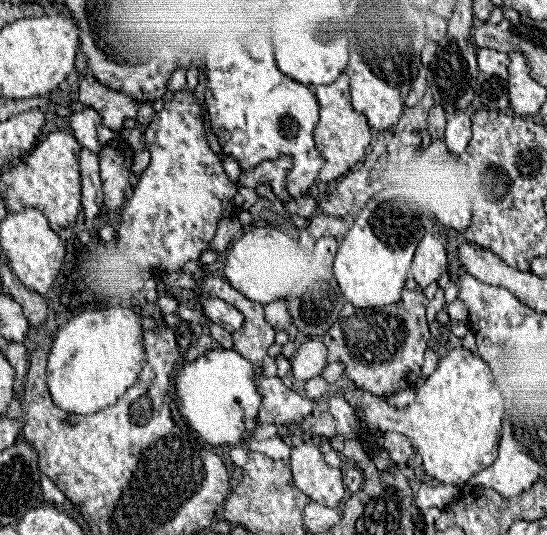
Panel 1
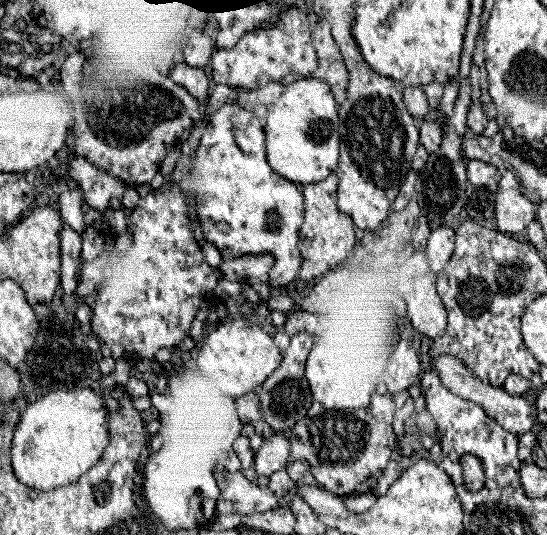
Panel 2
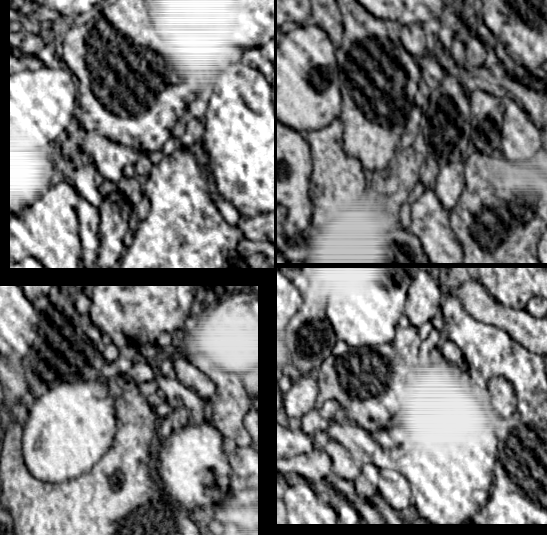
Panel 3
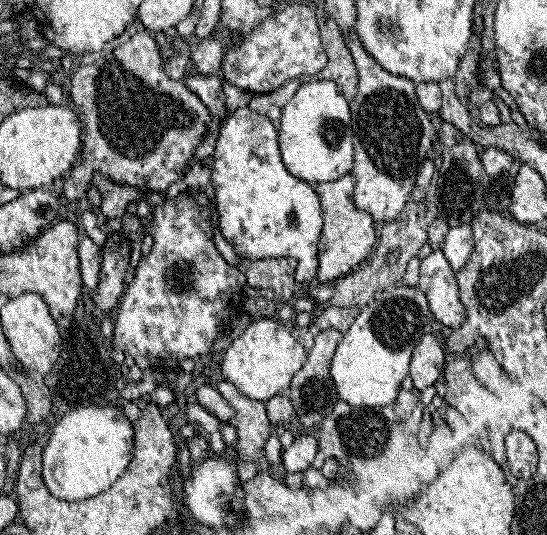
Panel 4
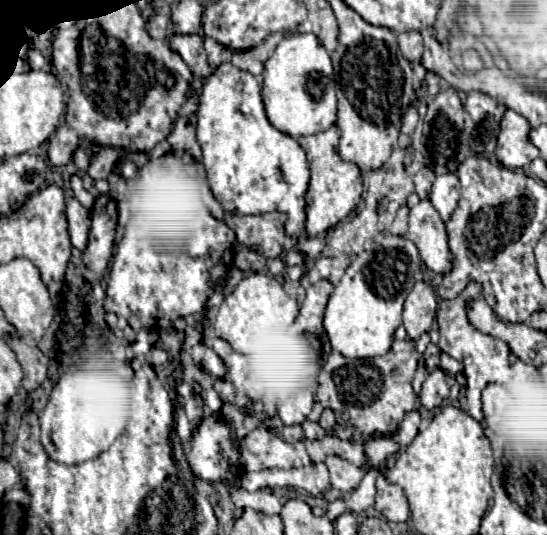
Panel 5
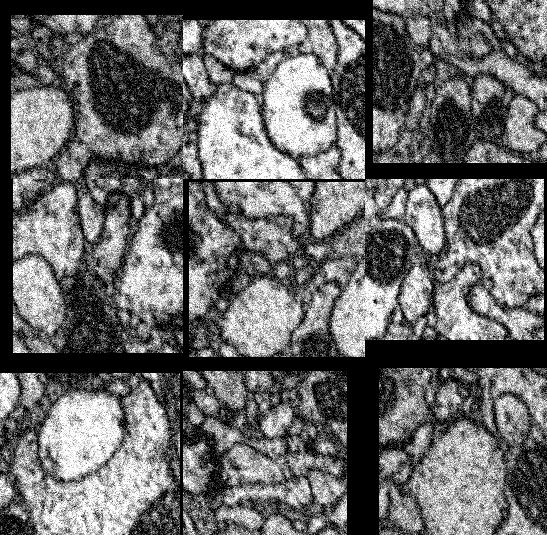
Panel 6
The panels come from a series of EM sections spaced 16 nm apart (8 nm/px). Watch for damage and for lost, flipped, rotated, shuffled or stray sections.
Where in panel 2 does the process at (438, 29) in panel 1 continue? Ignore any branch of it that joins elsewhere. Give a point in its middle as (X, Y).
(431, 136)

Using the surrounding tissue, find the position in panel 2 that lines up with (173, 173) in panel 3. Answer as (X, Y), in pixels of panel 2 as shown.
(158, 208)

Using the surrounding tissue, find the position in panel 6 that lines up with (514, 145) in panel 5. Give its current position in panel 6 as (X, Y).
(522, 130)

